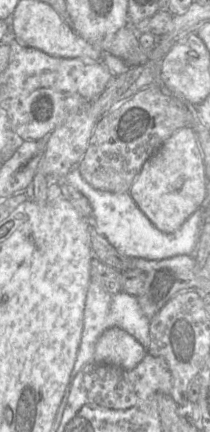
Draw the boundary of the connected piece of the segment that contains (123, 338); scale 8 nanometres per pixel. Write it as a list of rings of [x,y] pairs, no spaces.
[[[112,327],[104,331],[96,342],[94,361],[131,370],[142,361],[147,352],[125,330]]]

